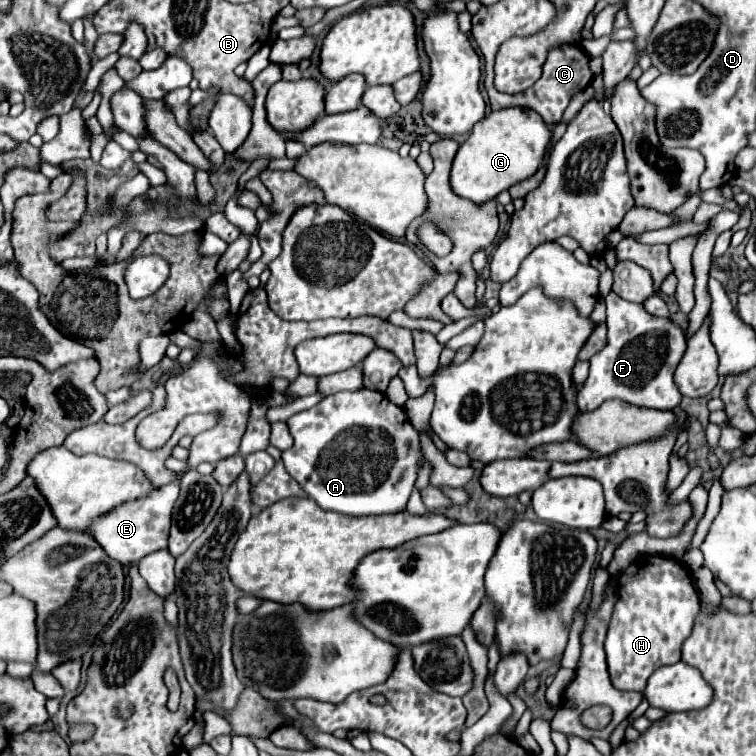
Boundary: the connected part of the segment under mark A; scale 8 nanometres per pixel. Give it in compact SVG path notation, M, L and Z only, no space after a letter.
M358 389L330 395L318 405L292 415L292 419L288 419L288 429L294 437L294 445L282 451L284 467L324 511L356 517L406 511L406 503L424 463L424 453L420 433L408 421L406 411L394 405L384 393Z

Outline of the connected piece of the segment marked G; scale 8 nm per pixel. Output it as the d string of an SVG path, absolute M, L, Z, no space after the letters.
M520 107L492 111L474 125L470 137L460 145L450 171L450 187L458 197L482 205L496 199L498 193L510 189L514 183L534 175L544 159L544 149L550 141L550 129L542 117Z

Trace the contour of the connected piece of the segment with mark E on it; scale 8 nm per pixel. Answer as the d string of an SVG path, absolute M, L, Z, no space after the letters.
M184 471L178 473L176 481L150 491L146 497L116 505L114 509L110 509L110 513L104 513L102 517L98 517L98 521L94 521L94 525L90 525L90 529L84 529L84 533L88 533L90 537L94 535L94 541L98 541L98 545L102 545L102 549L122 565L140 561L146 553L166 549L168 547L168 531L170 531L170 513L178 499L182 475L184 475Z

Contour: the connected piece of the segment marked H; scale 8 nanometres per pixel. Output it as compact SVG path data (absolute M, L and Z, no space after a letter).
M642 555L618 577L618 601L608 623L608 633L604 641L606 663L610 681L620 691L638 691L642 693L648 677L670 663L680 661L680 649L686 637L690 635L694 617L700 613L700 597L696 593L694 579L690 571L680 561L662 557L662 555Z

